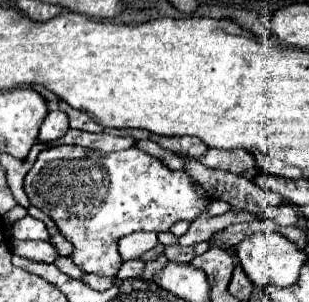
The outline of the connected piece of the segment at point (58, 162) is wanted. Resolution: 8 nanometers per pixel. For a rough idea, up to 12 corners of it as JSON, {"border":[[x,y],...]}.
{"border":[[139,147],[39,153],[25,193],[87,273],[209,207]]}

